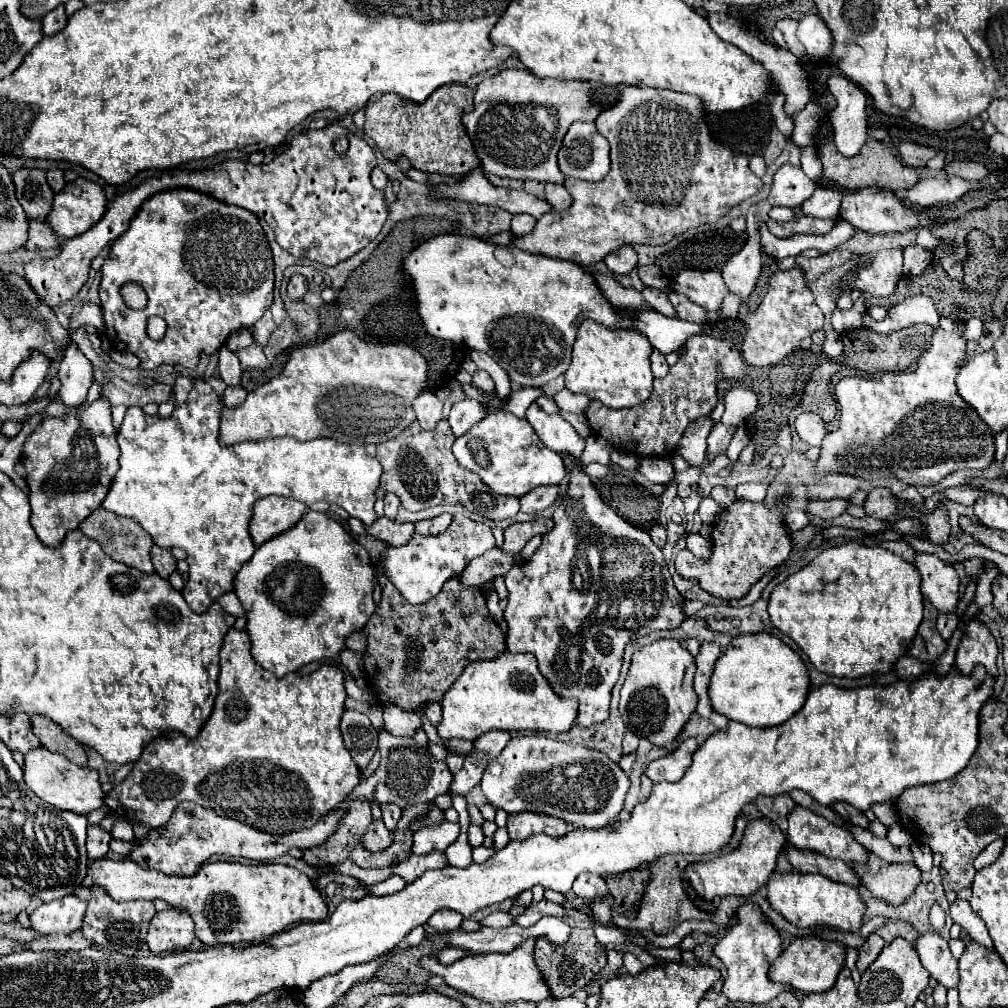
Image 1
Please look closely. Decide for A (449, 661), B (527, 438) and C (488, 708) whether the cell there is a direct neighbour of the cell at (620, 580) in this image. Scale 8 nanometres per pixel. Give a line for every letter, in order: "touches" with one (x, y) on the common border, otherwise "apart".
A: touches (505, 640)
B: touches (563, 462)
C: touches (548, 682)

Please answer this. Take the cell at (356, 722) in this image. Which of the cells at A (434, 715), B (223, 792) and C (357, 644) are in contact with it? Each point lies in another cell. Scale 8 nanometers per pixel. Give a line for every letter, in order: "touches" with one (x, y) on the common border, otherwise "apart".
A: apart
B: touches (344, 743)
C: apart

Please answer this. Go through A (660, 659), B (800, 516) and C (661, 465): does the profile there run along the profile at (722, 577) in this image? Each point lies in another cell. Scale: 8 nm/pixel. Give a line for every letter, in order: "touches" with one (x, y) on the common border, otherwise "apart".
A: apart
B: touches (786, 525)
C: apart

